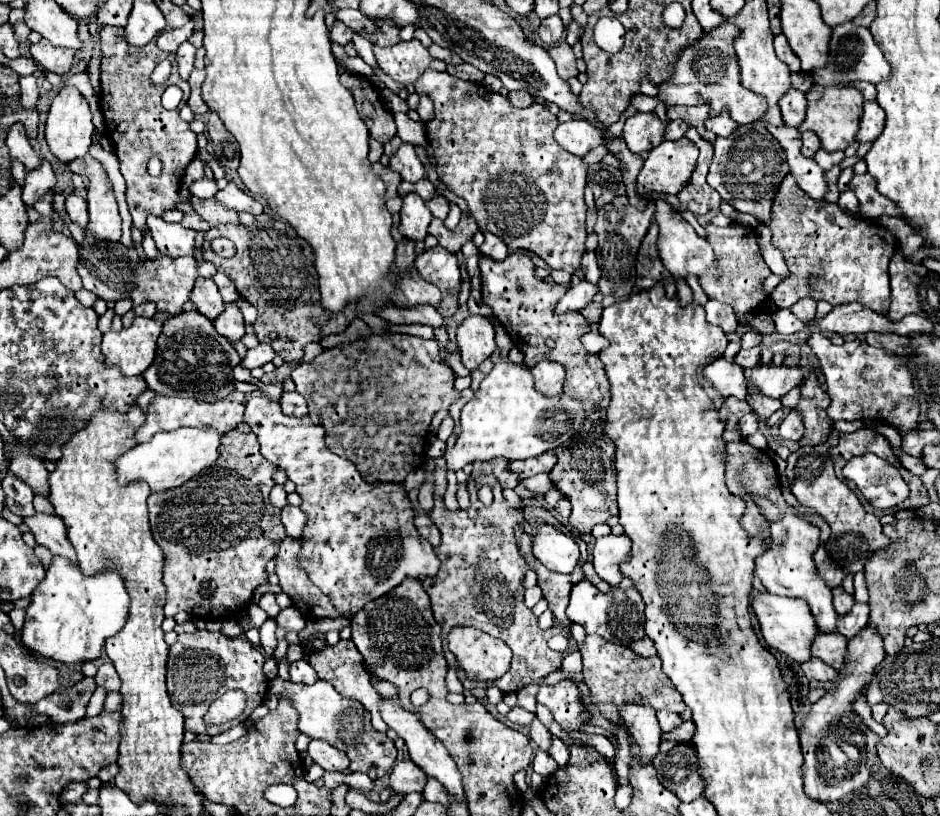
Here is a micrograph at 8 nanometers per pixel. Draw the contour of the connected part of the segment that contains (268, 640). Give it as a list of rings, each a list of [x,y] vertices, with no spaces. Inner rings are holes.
[[[271,618],[259,628],[261,645],[269,657],[274,657],[274,650],[277,647],[276,628],[276,622]]]

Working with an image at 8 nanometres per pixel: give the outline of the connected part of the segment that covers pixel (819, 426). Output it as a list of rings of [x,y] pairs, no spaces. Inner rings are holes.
[[[809,374],[809,378],[801,384],[801,400],[797,404],[797,412],[803,418],[805,434],[799,444],[823,444],[831,434],[831,420],[827,418],[825,410],[829,406],[827,392],[819,386],[817,376]]]

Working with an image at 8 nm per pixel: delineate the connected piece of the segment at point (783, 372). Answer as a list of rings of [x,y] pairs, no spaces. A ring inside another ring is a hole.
[[[759,364],[751,370],[751,386],[769,396],[769,398],[783,398],[791,388],[799,386],[801,380],[803,380],[803,374],[799,368],[789,368],[789,366],[765,366],[765,364]]]

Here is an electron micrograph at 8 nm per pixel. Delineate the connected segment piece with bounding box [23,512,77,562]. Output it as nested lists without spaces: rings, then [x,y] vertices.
[[[37,512],[29,518],[25,518],[23,522],[33,532],[37,544],[47,546],[53,554],[59,554],[59,556],[65,556],[65,558],[71,558],[73,562],[77,562],[75,550],[73,550],[71,542],[67,540],[67,528],[65,528],[63,518],[59,518],[57,514]]]

